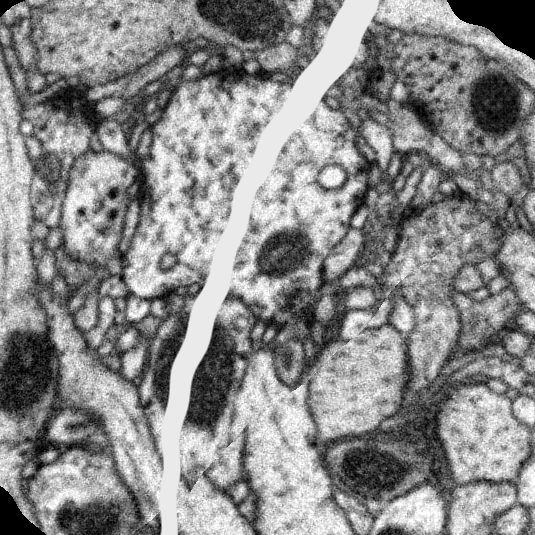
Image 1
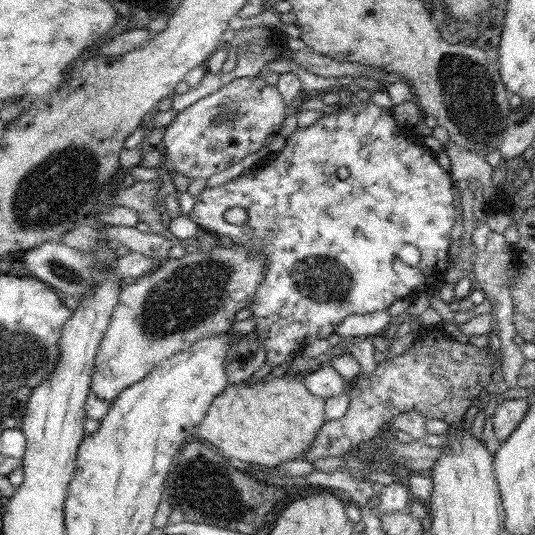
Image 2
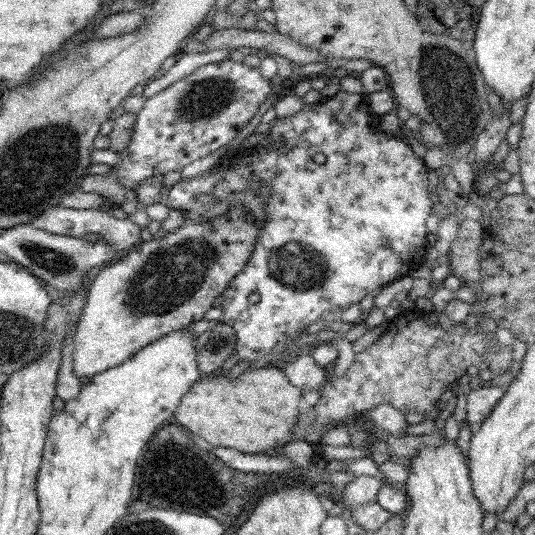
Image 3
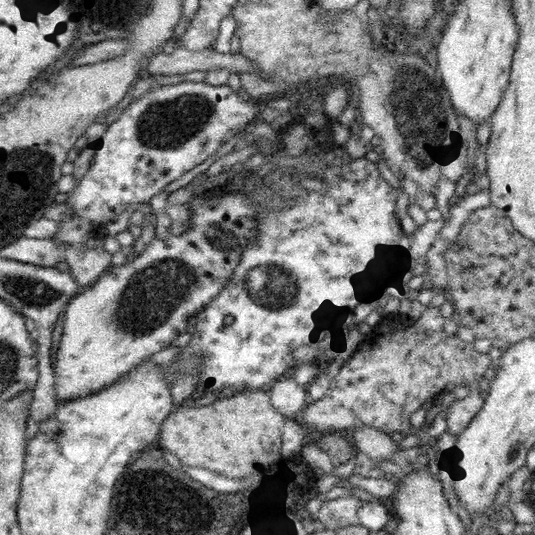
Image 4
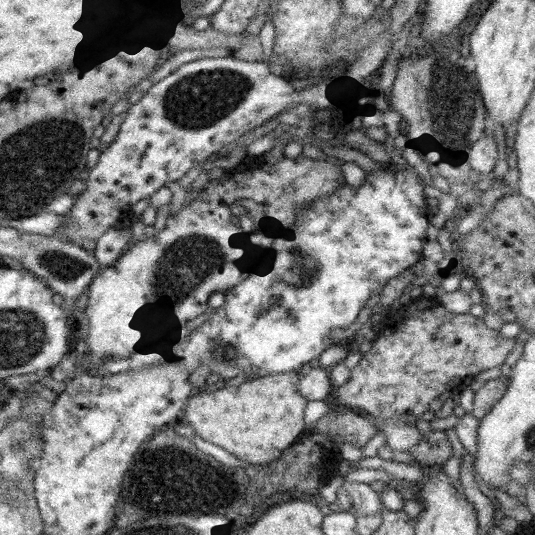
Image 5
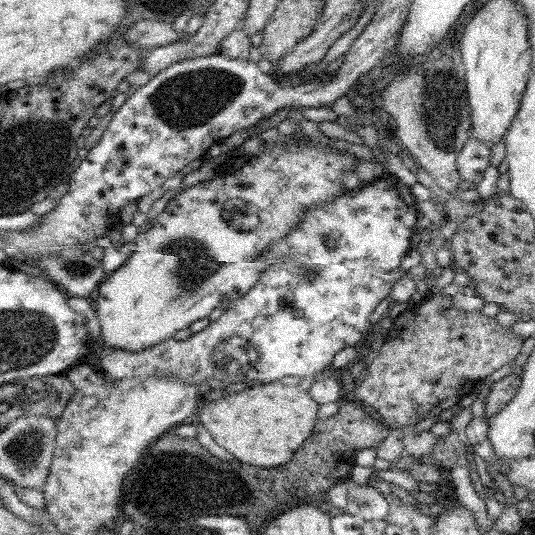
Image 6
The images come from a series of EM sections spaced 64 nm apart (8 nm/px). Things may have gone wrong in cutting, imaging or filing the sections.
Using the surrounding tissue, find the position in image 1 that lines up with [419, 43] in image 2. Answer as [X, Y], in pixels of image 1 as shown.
[170, 12]

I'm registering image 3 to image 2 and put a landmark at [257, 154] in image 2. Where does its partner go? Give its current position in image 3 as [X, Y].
[235, 139]

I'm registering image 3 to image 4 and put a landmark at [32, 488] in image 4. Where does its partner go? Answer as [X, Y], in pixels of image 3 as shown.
[51, 460]

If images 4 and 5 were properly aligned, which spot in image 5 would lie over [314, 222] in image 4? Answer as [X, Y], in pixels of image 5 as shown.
[342, 204]

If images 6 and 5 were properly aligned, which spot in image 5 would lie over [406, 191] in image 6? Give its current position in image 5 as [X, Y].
[415, 192]

